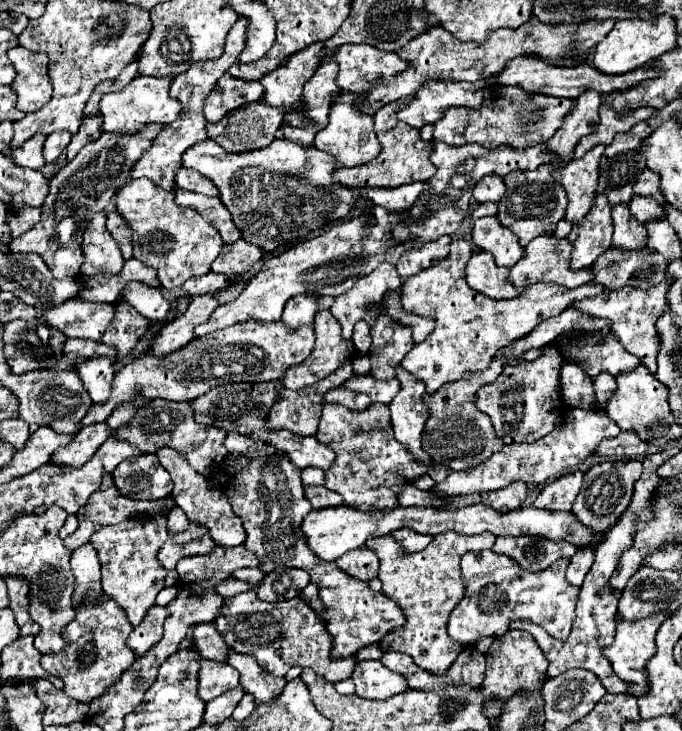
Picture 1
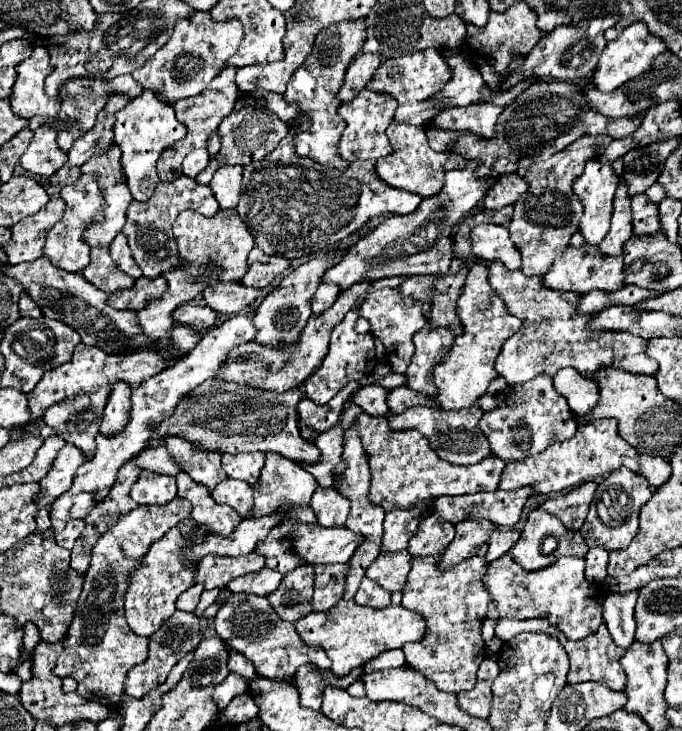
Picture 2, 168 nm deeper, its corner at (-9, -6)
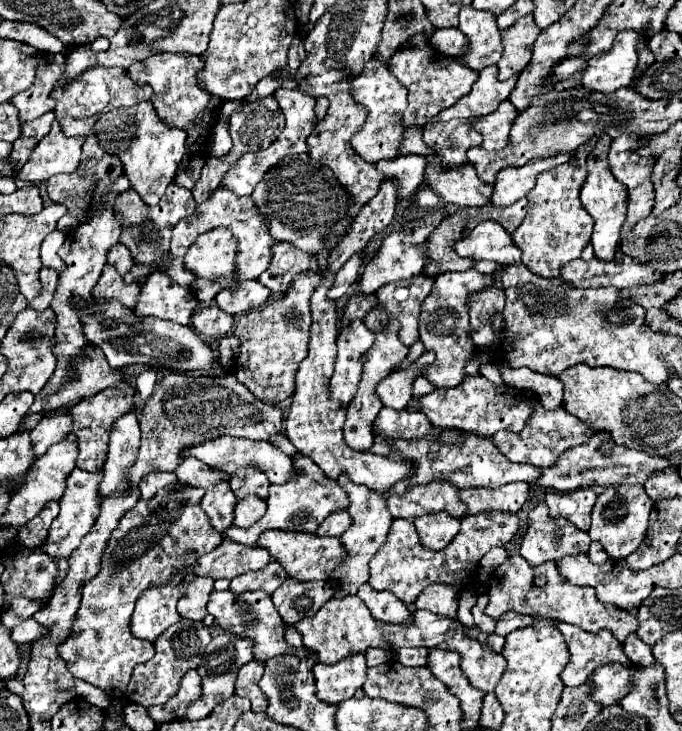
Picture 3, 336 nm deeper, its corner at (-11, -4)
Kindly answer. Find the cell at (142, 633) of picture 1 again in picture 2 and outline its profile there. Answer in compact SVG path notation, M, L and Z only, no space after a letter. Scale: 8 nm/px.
M176 611L162 627L158 633L154 633L150 637L150 651L148 651L148 659L144 663L140 663L138 667L132 667L126 675L126 695L134 697L134 699L142 699L146 693L150 693L154 687L162 685L170 673L170 669L182 659L186 657L186 653L194 651L198 647L198 643L202 641L202 633L200 633L200 621L194 613L184 613L184 611Z

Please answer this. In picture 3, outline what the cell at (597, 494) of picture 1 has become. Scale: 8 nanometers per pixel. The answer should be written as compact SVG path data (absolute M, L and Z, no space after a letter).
M610 485L596 499L588 535L592 541L598 541L612 559L624 559L628 553L636 551L638 545L644 541L648 515L654 505L652 499L648 499L648 493L644 491L644 485Z

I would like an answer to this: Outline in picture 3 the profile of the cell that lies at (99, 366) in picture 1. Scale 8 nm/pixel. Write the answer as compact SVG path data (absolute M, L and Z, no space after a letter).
M132 407L128 413L118 417L110 429L108 459L104 463L104 479L100 483L100 495L108 497L120 493L124 487L124 469L136 461L136 449L140 445L138 411Z

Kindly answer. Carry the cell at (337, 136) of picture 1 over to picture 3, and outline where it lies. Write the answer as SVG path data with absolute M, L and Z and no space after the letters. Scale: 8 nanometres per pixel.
M370 61L364 71L352 79L352 97L358 105L368 109L368 117L362 125L362 129L352 137L352 149L368 163L376 163L380 159L392 159L396 157L396 149L400 143L400 129L402 129L402 113L406 109L406 97L408 91L404 85L400 85L392 75L388 75L388 63L376 65L376 61Z

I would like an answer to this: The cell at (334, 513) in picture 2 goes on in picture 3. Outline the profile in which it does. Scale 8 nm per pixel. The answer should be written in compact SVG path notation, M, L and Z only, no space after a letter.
M338 509L338 511L332 511L324 519L324 523L318 527L316 533L320 533L320 535L342 535L348 529L350 523L352 523L350 515L346 511L342 511L342 509Z

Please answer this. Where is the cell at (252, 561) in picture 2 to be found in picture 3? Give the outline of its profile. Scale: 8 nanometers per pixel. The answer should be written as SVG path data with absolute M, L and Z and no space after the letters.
M222 541L214 551L200 557L198 575L212 579L234 579L236 575L258 571L270 563L268 549L244 547L234 541Z

